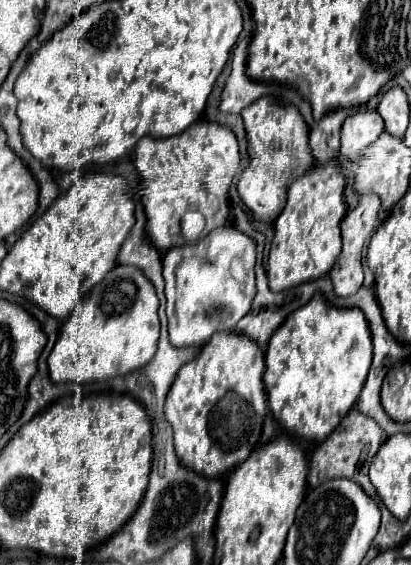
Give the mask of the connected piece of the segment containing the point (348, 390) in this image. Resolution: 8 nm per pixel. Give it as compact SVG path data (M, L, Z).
M314 295L304 307L294 311L280 329L272 335L266 351L266 371L264 385L268 393L270 409L276 421L286 429L304 437L308 441L324 441L334 427L342 421L342 417L356 403L364 381L368 377L368 369L372 363L372 345L370 345L370 329L366 325L366 317L360 309L336 309L322 295Z

